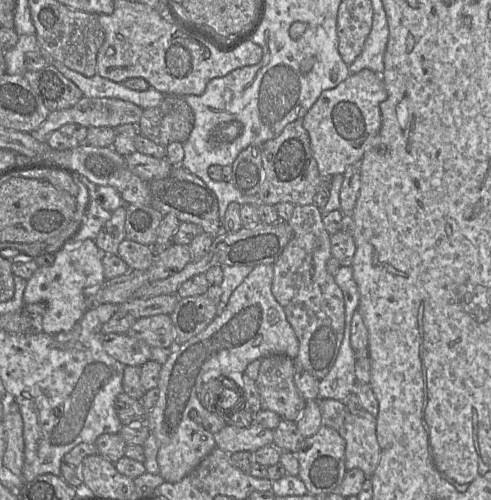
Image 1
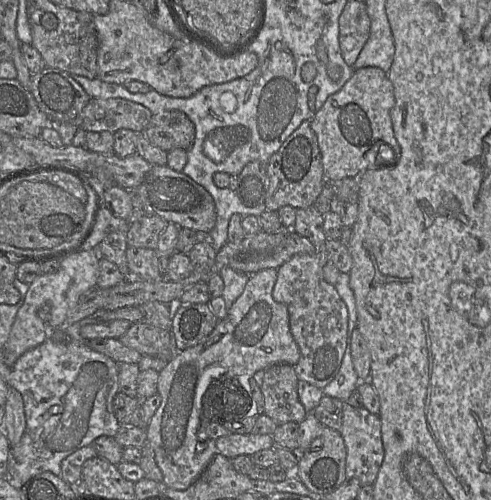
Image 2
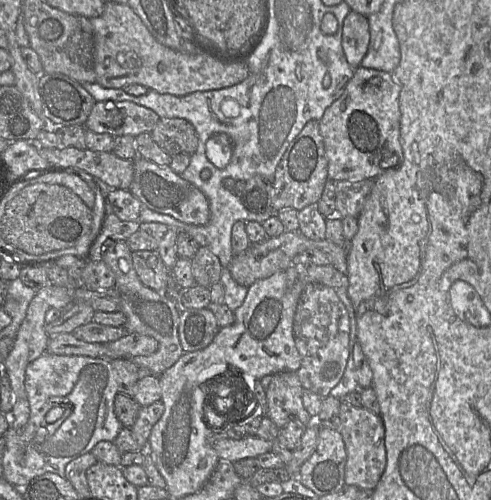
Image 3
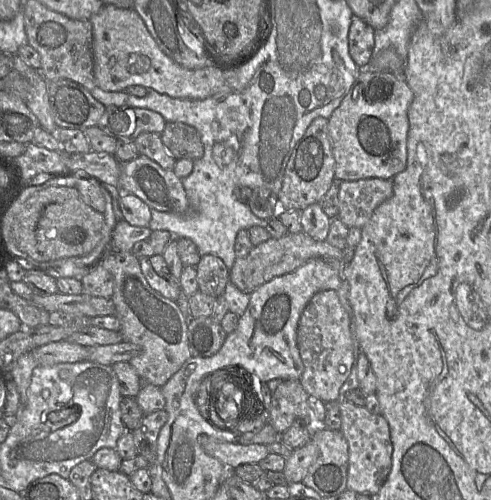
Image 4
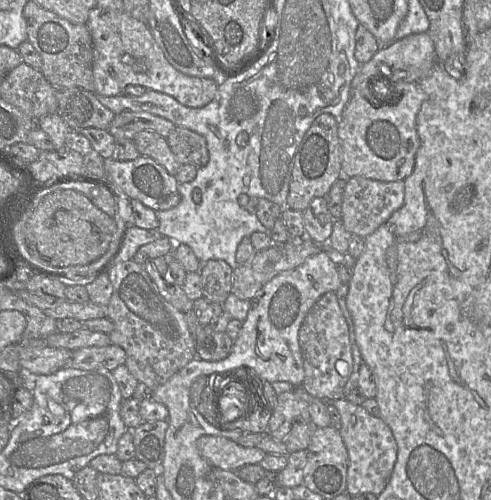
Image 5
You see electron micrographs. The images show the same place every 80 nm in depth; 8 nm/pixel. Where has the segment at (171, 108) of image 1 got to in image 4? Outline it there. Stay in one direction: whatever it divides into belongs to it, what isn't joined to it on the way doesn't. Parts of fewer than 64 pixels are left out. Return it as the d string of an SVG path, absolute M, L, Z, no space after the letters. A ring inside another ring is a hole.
M167 122L160 138L170 155L176 160L198 160L204 155L204 146L199 132L182 122Z

